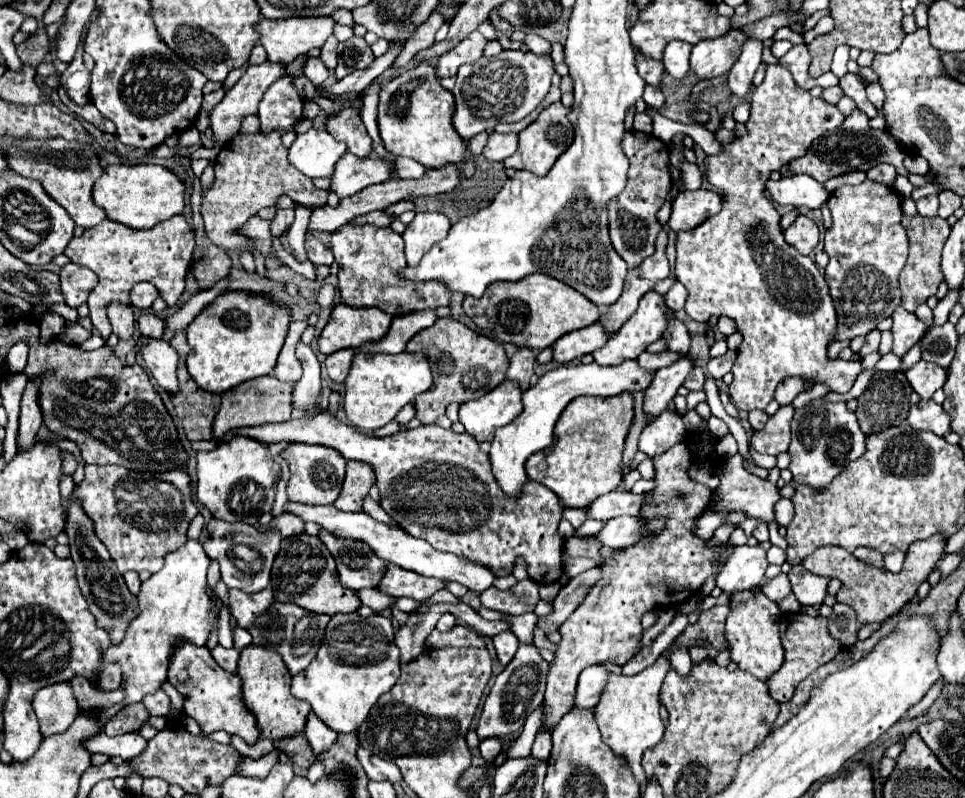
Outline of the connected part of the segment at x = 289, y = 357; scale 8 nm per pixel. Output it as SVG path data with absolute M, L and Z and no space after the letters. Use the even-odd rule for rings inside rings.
M305 320L303 322L291 322L291 326L289 326L289 334L285 338L277 366L273 370L273 376L281 382L297 382L301 378L301 364L295 356L295 348L297 348L297 342L301 340L301 334L305 328L307 328Z

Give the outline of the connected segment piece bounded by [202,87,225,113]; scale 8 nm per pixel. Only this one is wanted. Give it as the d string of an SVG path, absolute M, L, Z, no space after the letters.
M222 87L211 94L204 95L202 108L210 113L213 108L223 99L224 95L225 92Z

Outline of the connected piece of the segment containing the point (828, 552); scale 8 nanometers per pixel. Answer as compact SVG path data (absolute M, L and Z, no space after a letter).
M941 534L931 536L929 540L923 540L923 542L913 542L909 546L907 554L905 554L903 570L899 574L891 574L891 572L885 572L885 570L875 570L873 566L867 566L865 562L859 562L851 552L847 552L839 546L817 548L801 564L811 574L841 580L841 590L835 594L837 602L849 604L857 612L857 620L861 624L873 624L873 622L883 622L883 620L901 612L901 608L915 596L917 588L927 580L929 572L935 568L937 560L943 554L943 548L945 548L945 538Z

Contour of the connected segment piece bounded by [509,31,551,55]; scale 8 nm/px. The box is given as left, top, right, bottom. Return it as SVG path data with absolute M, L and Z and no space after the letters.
M514 31L509 39L511 42L523 41L536 55L551 54L551 44L536 34Z

